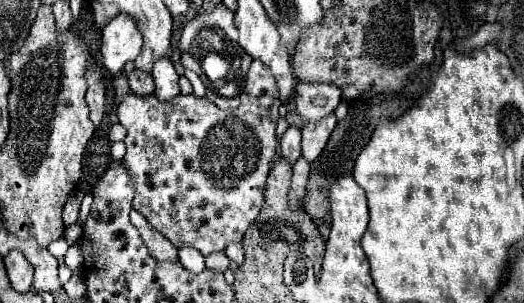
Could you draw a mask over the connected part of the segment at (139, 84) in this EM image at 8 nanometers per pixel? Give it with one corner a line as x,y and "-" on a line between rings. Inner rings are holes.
134,69
128,75
128,81
130,81
130,89
132,89
134,95
146,97
146,95
152,95
154,93
154,81
152,81
152,75
150,73
144,73
144,71

